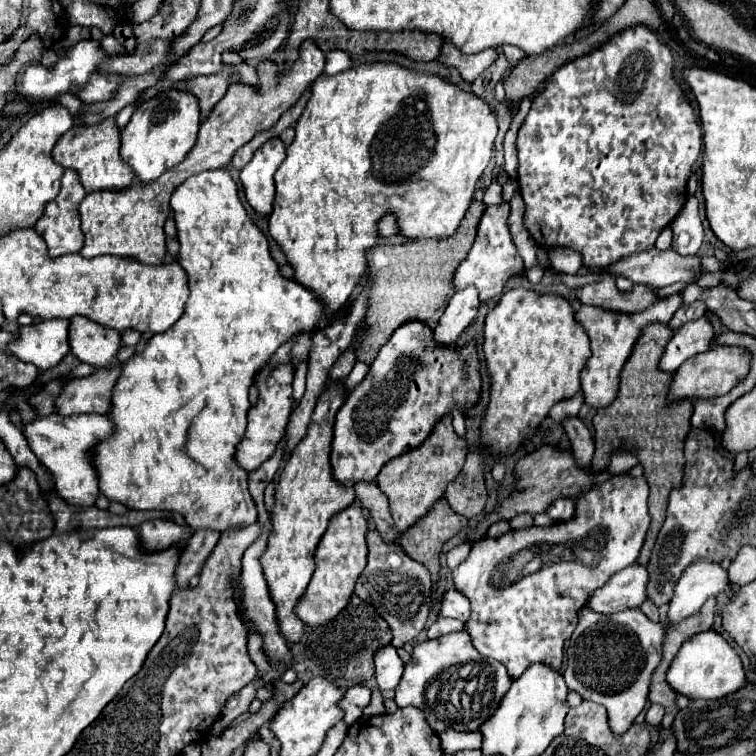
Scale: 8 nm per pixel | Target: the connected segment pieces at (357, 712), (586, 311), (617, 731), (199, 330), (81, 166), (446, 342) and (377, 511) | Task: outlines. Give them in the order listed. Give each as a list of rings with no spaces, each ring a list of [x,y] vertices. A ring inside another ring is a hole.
[[[353,686],[345,692],[341,700],[341,708],[345,710],[345,722],[353,724],[357,718],[361,718],[363,708],[371,700],[371,690],[367,686]]]
[[[681,294],[667,296],[663,302],[657,302],[657,304],[649,306],[647,310],[633,312],[633,314],[613,312],[613,310],[605,310],[605,308],[597,308],[597,306],[577,308],[575,320],[589,334],[591,352],[593,352],[585,370],[581,372],[581,392],[583,392],[585,404],[589,404],[593,408],[605,408],[615,400],[615,394],[619,390],[619,372],[625,366],[625,362],[629,360],[629,356],[633,352],[633,346],[639,340],[643,328],[649,326],[649,324],[655,324],[655,322],[661,322],[661,324],[665,322],[667,324],[673,318],[673,314],[679,306],[681,306]]]
[[[583,608],[579,614],[579,624],[567,646],[567,670],[563,678],[567,688],[577,692],[583,700],[591,700],[607,708],[609,728],[615,736],[625,734],[647,704],[651,674],[657,668],[657,662],[661,662],[663,638],[665,638],[665,626],[651,622],[641,610],[625,610],[607,616],[607,614],[593,614],[589,608]]]
[[[207,170],[201,174],[195,174],[193,178],[187,178],[171,196],[171,208],[175,212],[175,224],[177,224],[177,240],[179,240],[179,256],[177,262],[189,276],[189,298],[185,302],[183,316],[163,334],[155,334],[143,352],[133,354],[127,364],[123,364],[121,374],[117,378],[117,384],[113,388],[111,398],[111,410],[109,420],[113,422],[113,434],[105,440],[99,440],[93,446],[93,466],[97,470],[99,478],[99,490],[103,496],[107,496],[111,502],[121,502],[131,510],[169,510],[179,512],[185,522],[193,530],[217,530],[227,532],[233,528],[245,528],[253,522],[257,522],[257,508],[255,502],[247,490],[247,472],[235,462],[235,446],[241,442],[245,426],[247,426],[247,410],[249,410],[249,386],[253,384],[253,376],[269,362],[273,352],[287,342],[291,336],[295,336],[301,330],[313,330],[315,322],[321,320],[321,304],[317,304],[317,298],[311,290],[297,284],[295,280],[287,280],[279,274],[279,266],[269,254],[269,244],[265,234],[249,220],[239,196],[237,186],[227,170]]]
[[[107,118],[97,126],[69,130],[65,136],[61,136],[53,146],[53,160],[63,168],[75,170],[87,192],[125,190],[133,182],[133,172],[129,170],[129,166],[121,162],[117,146],[119,146],[119,128],[115,126],[115,118]]]
[[[469,286],[461,292],[455,292],[449,298],[449,304],[433,332],[435,344],[437,346],[455,346],[457,340],[461,338],[463,330],[477,316],[477,308],[479,308],[479,298],[477,298],[477,290],[473,290],[473,286]]]
[[[357,482],[355,494],[357,494],[357,500],[361,502],[361,506],[369,512],[369,520],[379,530],[383,540],[387,544],[395,544],[399,534],[397,534],[397,530],[393,530],[393,518],[389,512],[387,496],[375,486],[375,482]]]

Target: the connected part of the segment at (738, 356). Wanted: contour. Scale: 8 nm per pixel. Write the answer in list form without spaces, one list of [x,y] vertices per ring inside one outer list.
[[[711,346],[707,352],[701,352],[683,362],[681,368],[673,372],[673,382],[669,388],[669,402],[697,400],[697,398],[715,398],[733,390],[749,374],[749,352],[733,346]]]

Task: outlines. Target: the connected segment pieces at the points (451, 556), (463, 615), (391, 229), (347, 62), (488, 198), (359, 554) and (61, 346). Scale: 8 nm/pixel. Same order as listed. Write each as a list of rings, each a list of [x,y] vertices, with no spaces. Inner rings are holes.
[[[463,542],[463,544],[455,546],[453,550],[449,550],[447,552],[447,566],[453,570],[457,564],[461,564],[467,558],[469,550],[471,550],[471,544],[467,544],[467,542]]]
[[[447,590],[443,594],[439,614],[445,618],[457,618],[461,622],[467,622],[469,620],[469,600],[457,590]]]
[[[385,216],[379,222],[379,234],[381,234],[381,238],[389,238],[389,236],[397,234],[397,222],[393,216]]]
[[[331,50],[327,54],[327,62],[325,62],[325,70],[323,74],[325,76],[331,76],[331,74],[341,74],[345,70],[349,70],[353,66],[353,60],[349,58],[347,52],[341,52],[341,50]]]
[[[491,182],[489,188],[485,190],[485,196],[483,196],[483,202],[485,204],[501,204],[501,186],[497,182]]]
[[[357,502],[331,518],[329,528],[323,534],[315,552],[315,566],[317,566],[315,574],[305,594],[295,606],[295,614],[307,626],[319,626],[329,622],[331,618],[337,616],[337,612],[345,608],[345,602],[349,602],[355,590],[355,582],[367,564],[367,542],[365,542],[367,530],[369,530],[367,518],[363,514],[363,508]]]
[[[43,320],[39,324],[19,326],[17,338],[7,344],[7,352],[21,362],[35,364],[39,370],[57,366],[69,354],[69,322]]]

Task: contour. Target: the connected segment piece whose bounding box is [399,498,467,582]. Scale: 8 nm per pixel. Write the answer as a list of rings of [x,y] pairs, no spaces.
[[[441,498],[429,508],[429,512],[421,520],[417,520],[401,534],[399,544],[405,554],[421,562],[431,572],[433,582],[437,582],[441,546],[465,526],[467,518],[453,514],[451,506],[445,502],[445,498]]]

